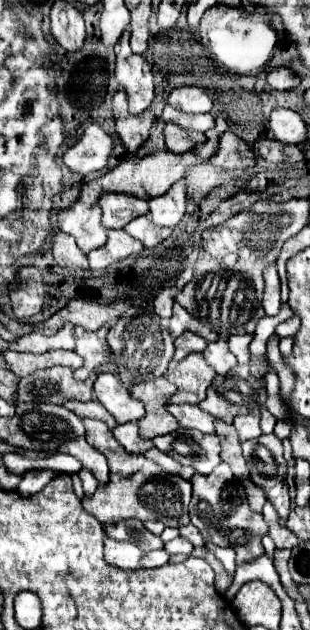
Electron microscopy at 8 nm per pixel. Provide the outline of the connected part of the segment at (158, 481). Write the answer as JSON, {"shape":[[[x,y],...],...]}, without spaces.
{"shape":[[[84,419],[84,425],[86,425],[86,441],[90,441],[90,445],[94,445],[94,449],[98,449],[110,465],[110,477],[106,485],[98,485],[98,489],[92,495],[84,495],[82,499],[82,505],[90,515],[94,515],[104,525],[116,525],[118,521],[126,519],[140,519],[140,521],[154,519],[162,521],[166,527],[180,527],[190,523],[188,517],[188,503],[192,493],[190,481],[166,473],[162,467],[158,467],[144,455],[126,453],[126,449],[122,449],[122,445],[114,439],[106,423],[96,419]]]}

